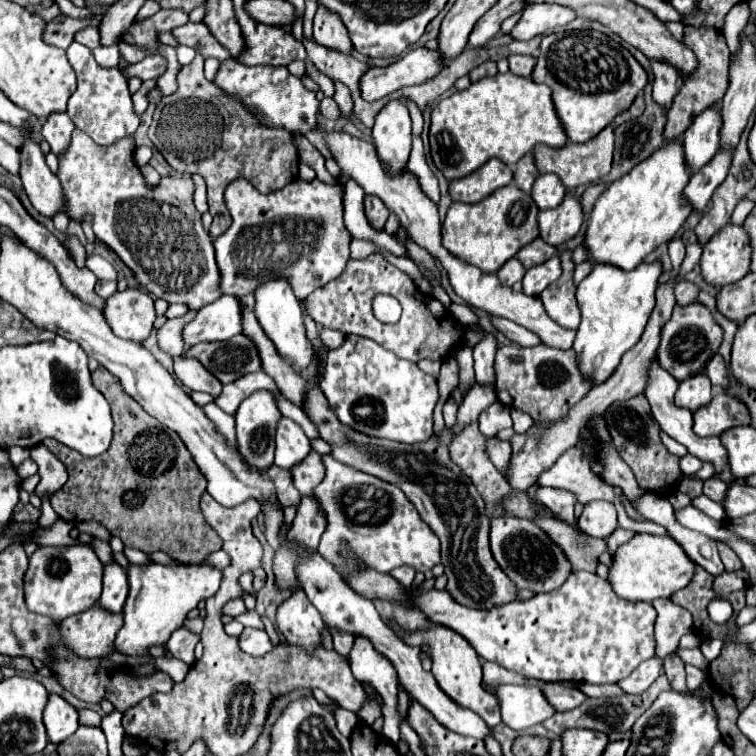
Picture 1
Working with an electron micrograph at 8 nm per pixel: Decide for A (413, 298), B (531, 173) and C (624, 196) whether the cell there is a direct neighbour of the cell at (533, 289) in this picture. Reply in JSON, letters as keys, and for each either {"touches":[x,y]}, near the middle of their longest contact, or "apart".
{"A":"apart","B":"apart","C":"apart"}

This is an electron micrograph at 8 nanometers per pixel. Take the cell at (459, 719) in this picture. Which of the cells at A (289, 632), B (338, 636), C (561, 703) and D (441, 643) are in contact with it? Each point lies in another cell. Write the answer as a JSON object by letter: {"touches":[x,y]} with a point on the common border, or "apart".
{"A":{"touches":[314,606]},"B":{"touches":[338,628]},"C":"apart","D":{"touches":[458,703]}}

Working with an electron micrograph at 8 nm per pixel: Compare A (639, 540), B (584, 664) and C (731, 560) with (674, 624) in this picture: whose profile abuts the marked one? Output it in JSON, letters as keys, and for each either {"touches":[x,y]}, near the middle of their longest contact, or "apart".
{"A":{"touches":[661,597]},"B":{"touches":[653,627]},"C":"apart"}

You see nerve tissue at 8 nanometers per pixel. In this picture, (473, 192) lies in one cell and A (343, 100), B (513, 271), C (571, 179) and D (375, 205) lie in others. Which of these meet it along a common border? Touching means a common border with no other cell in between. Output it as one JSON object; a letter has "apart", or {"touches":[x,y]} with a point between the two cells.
{"A":"apart","B":"apart","C":"apart","D":"apart"}

